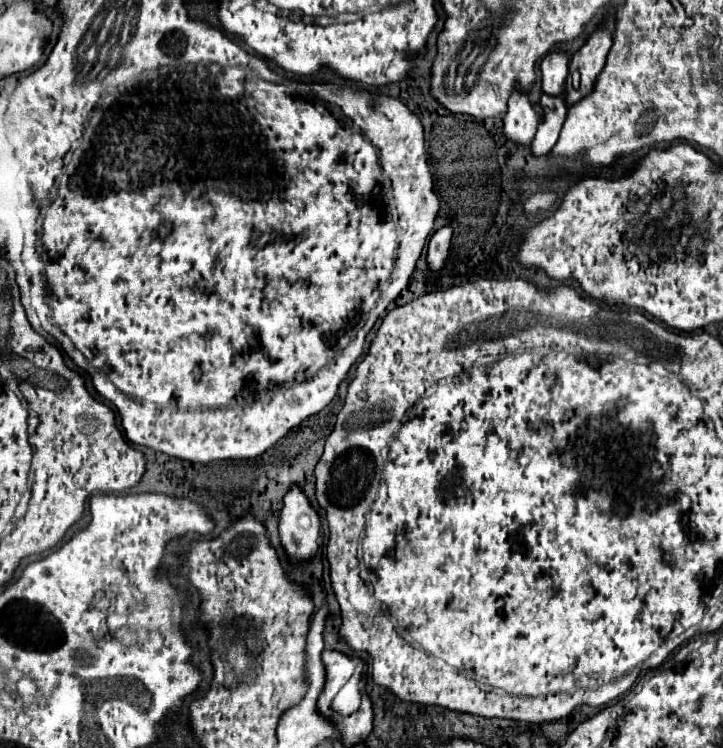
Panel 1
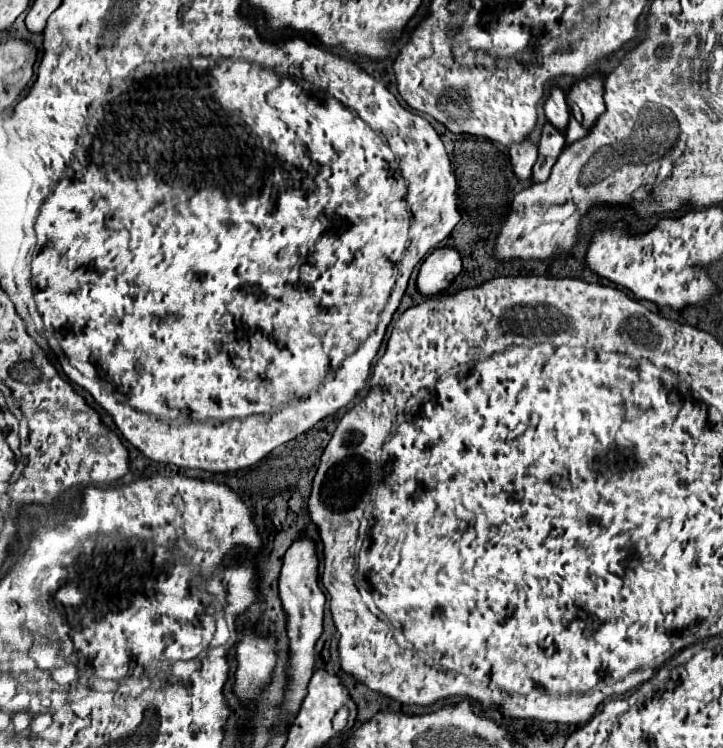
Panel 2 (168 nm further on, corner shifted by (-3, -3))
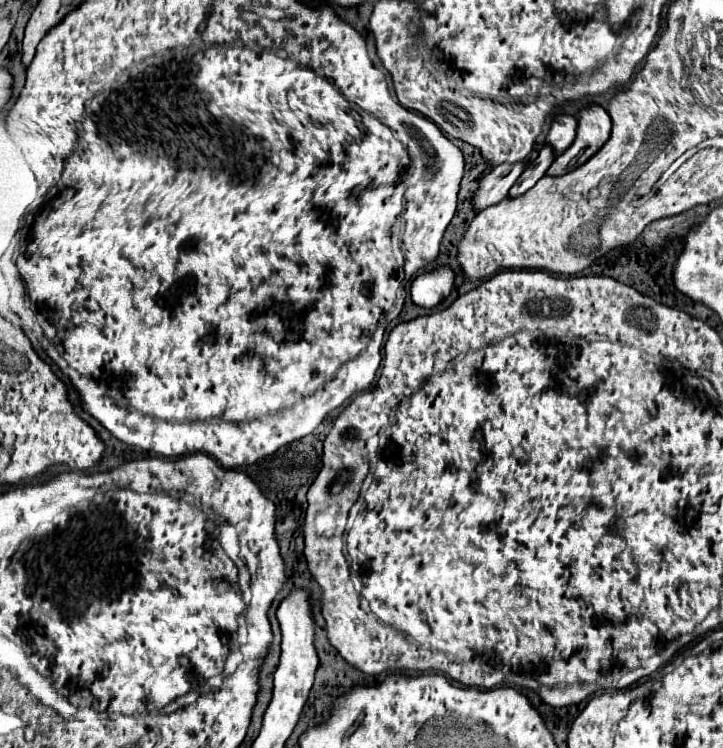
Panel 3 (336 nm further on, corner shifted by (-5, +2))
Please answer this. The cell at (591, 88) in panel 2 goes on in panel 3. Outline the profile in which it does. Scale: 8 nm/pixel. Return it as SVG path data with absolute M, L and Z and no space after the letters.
M588 105L578 111L578 129L574 143L556 157L556 165L548 169L548 175L564 175L592 157L600 145L604 145L610 133L610 115L602 105Z

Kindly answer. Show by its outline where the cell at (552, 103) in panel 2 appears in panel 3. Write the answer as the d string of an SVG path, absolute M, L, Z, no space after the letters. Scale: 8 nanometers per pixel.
M558 113L552 121L546 141L548 145L552 145L556 155L560 155L564 153L564 149L568 149L568 145L572 145L574 135L576 135L576 117L572 117L570 113Z

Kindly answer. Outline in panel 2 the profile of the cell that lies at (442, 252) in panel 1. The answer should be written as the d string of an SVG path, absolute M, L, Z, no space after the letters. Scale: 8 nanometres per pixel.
M436 248L420 266L416 288L422 296L434 298L444 294L444 290L454 282L454 278L462 272L460 254L450 248Z

